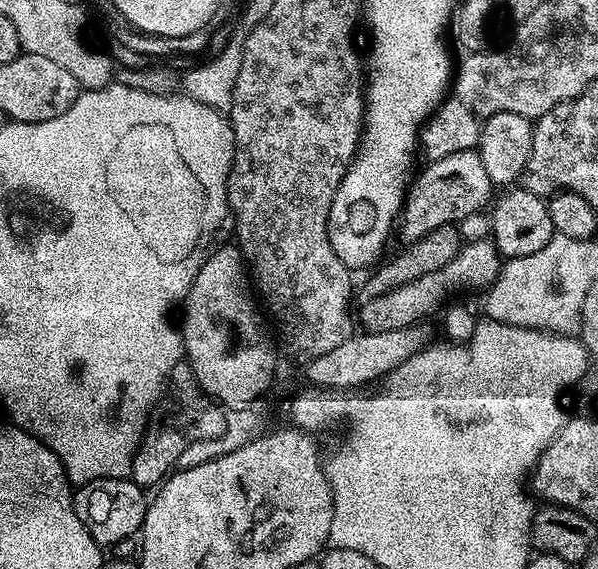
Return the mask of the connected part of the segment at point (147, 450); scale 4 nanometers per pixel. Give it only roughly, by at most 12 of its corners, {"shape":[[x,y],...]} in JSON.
{"shape":[[177,362],[146,423],[130,478],[154,488],[226,413]]}

